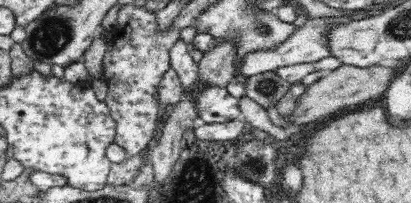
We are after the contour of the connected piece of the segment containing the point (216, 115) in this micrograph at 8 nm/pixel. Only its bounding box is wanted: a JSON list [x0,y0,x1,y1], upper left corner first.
[195,86,242,123]

